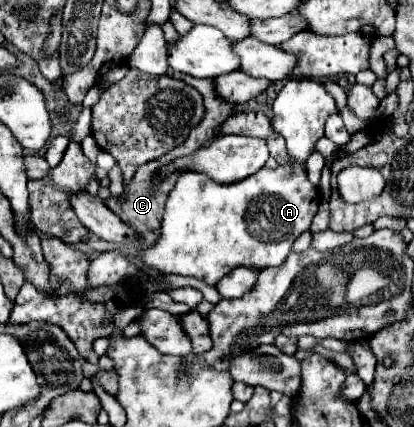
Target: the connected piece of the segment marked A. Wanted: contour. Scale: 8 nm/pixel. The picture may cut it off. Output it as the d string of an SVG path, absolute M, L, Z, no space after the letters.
M278 166L276 170L262 168L260 172L236 182L236 184L218 184L200 172L182 172L174 190L166 202L166 214L162 220L160 240L140 254L144 264L164 272L194 276L204 280L208 286L216 286L232 268L268 268L280 266L292 250L294 240L310 230L312 218L318 212L320 196L318 190L310 184L302 166Z

